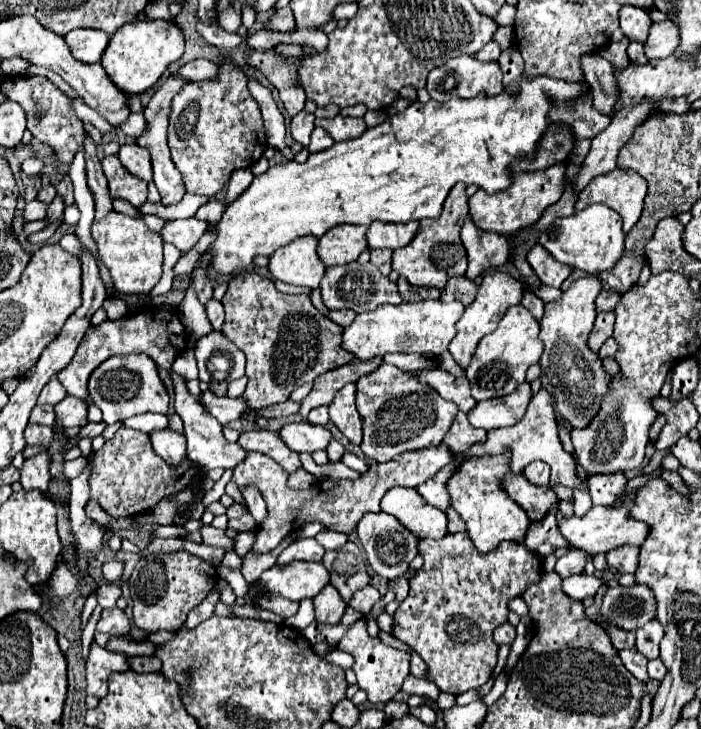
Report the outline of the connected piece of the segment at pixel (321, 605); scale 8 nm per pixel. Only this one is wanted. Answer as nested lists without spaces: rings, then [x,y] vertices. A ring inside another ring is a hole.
[[[326,586],[316,598],[314,598],[314,608],[316,608],[316,622],[318,624],[340,624],[340,618],[346,610],[346,602],[338,594],[334,586]]]

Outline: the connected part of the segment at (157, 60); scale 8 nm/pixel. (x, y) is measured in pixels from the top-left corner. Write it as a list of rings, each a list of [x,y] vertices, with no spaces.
[[[134,20],[120,30],[116,30],[110,36],[110,42],[100,58],[102,68],[106,70],[108,78],[126,94],[142,94],[150,86],[158,82],[162,72],[176,62],[184,52],[184,34],[174,22],[164,22],[164,20]]]

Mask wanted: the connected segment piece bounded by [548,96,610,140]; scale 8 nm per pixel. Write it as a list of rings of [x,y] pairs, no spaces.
[[[590,96],[578,98],[574,106],[566,106],[566,108],[552,106],[552,110],[548,110],[548,118],[552,122],[566,122],[568,126],[572,126],[572,130],[576,132],[576,138],[580,140],[594,138],[610,124],[608,116],[594,112]]]

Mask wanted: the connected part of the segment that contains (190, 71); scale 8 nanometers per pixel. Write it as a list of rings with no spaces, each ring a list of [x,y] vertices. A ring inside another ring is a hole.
[[[192,60],[188,64],[184,64],[182,68],[178,68],[178,72],[182,78],[188,80],[216,80],[218,78],[218,64],[214,64],[212,60]]]

